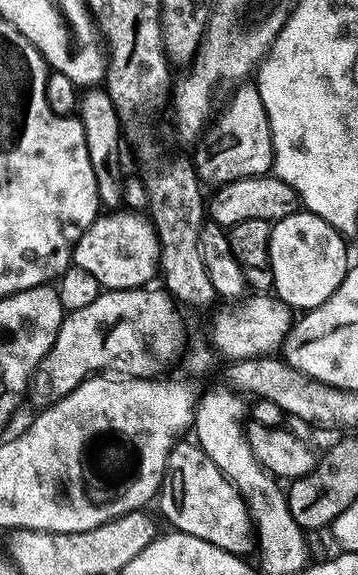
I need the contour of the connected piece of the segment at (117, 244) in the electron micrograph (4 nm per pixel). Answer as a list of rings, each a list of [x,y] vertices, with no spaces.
[[[124,210],[125,212],[113,212],[110,216],[105,216],[105,214],[98,215],[97,220],[92,226],[87,229],[83,235],[79,238],[79,242],[73,247],[73,259],[72,263],[76,265],[78,268],[82,268],[83,270],[87,270],[87,274],[91,274],[96,278],[97,281],[100,282],[102,289],[112,290],[114,292],[122,292],[123,290],[127,290],[128,288],[144,288],[146,286],[152,285],[152,280],[155,281],[159,276],[159,265],[162,263],[163,249],[161,243],[157,241],[157,231],[153,229],[152,223],[140,211],[137,210]]]

